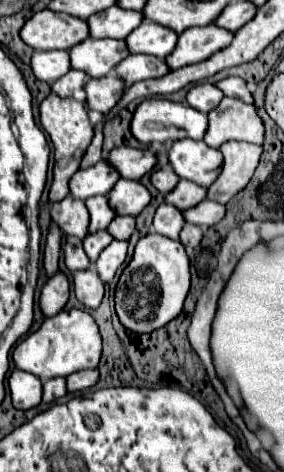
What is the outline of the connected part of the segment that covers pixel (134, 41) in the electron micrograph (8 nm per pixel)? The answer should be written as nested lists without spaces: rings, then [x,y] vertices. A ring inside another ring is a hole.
[[[148,20],[142,22],[140,28],[136,28],[126,38],[132,54],[154,54],[158,58],[170,56],[176,46],[176,40],[176,32],[170,32],[170,28],[162,28],[162,24],[154,24]]]

